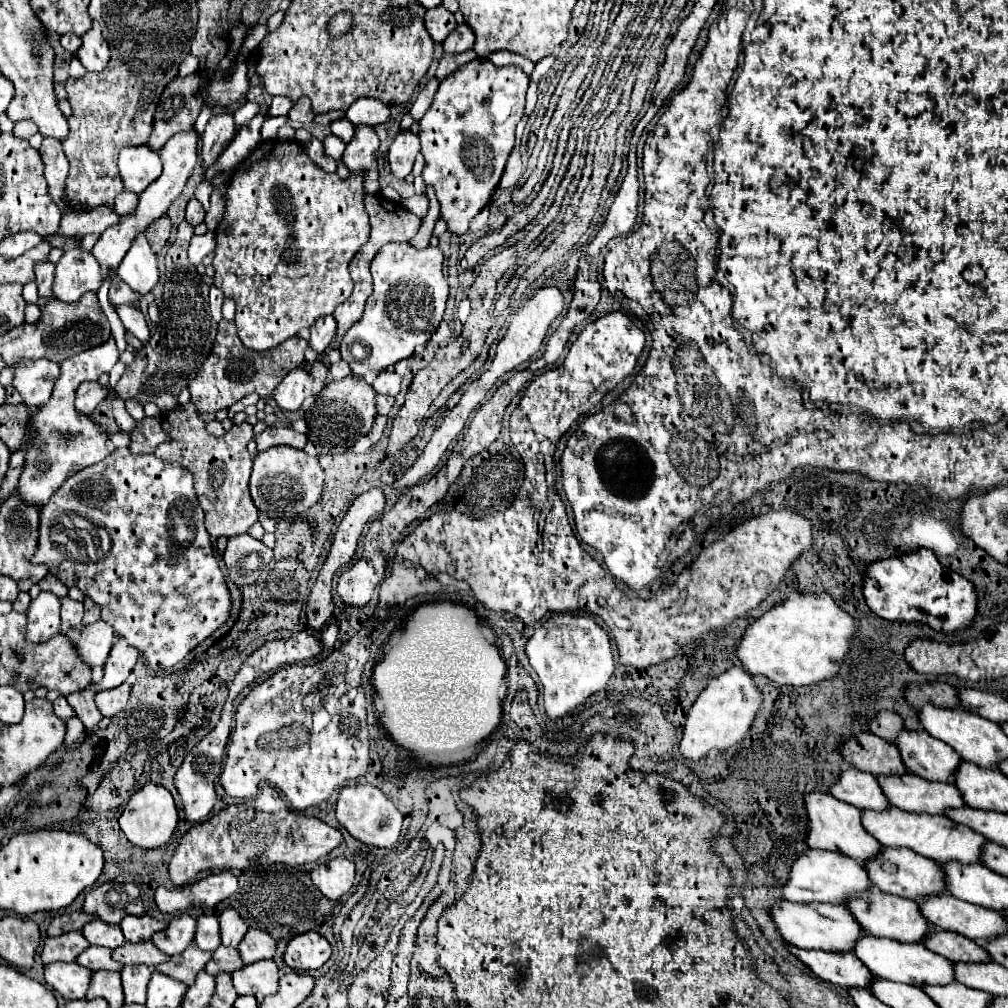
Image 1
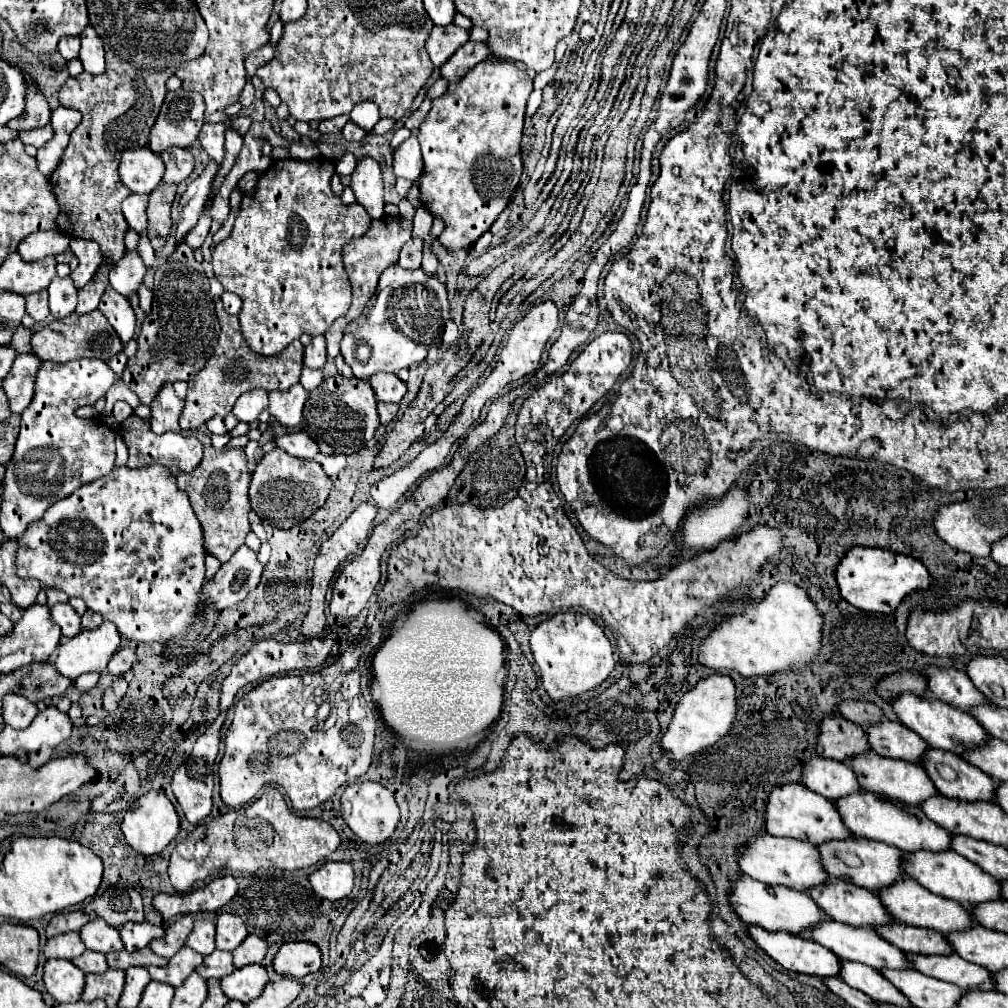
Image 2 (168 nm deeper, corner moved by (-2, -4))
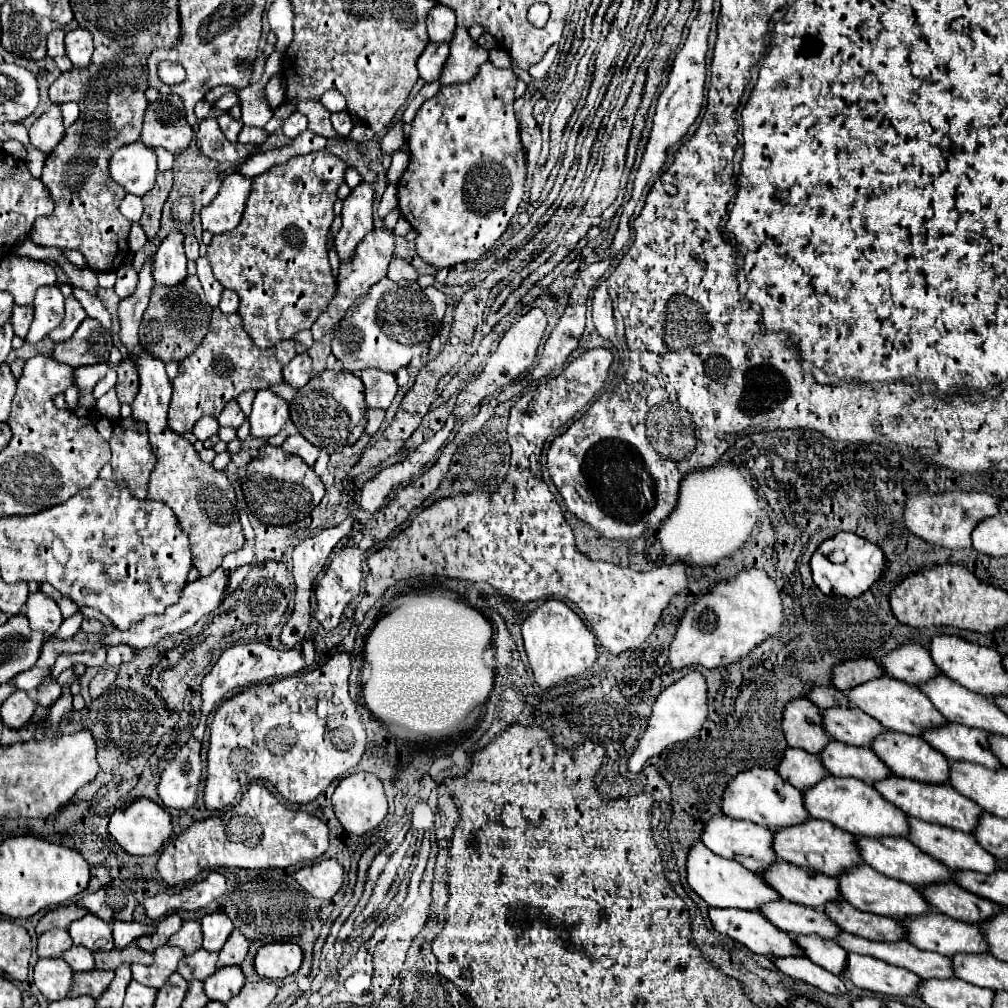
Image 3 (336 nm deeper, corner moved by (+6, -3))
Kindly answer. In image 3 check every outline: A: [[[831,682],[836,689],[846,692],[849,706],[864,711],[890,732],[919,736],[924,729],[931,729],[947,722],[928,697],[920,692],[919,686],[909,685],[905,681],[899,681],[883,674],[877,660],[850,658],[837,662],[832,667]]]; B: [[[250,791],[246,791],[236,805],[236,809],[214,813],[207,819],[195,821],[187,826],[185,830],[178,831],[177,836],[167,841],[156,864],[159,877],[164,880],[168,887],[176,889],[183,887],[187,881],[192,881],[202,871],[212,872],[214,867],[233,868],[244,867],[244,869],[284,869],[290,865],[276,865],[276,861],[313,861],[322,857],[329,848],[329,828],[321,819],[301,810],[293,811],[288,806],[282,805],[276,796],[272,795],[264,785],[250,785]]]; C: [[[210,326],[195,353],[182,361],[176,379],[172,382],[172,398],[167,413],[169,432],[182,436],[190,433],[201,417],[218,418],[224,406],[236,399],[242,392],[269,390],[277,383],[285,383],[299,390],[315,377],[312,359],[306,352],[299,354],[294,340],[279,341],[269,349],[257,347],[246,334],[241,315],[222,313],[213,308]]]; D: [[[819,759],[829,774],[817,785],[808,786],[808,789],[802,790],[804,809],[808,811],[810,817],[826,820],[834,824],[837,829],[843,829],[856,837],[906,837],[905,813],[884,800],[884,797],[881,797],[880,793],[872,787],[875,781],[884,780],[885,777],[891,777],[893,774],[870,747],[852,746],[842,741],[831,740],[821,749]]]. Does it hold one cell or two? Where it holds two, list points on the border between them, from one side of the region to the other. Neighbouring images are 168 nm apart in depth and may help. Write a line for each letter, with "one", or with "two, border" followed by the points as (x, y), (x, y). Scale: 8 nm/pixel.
A: two, border (883, 674), (856, 684), (846, 692)
B: one
C: two, border (298, 353), (281, 369), (283, 381)
D: two, border (829, 774), (852, 776), (871, 784)

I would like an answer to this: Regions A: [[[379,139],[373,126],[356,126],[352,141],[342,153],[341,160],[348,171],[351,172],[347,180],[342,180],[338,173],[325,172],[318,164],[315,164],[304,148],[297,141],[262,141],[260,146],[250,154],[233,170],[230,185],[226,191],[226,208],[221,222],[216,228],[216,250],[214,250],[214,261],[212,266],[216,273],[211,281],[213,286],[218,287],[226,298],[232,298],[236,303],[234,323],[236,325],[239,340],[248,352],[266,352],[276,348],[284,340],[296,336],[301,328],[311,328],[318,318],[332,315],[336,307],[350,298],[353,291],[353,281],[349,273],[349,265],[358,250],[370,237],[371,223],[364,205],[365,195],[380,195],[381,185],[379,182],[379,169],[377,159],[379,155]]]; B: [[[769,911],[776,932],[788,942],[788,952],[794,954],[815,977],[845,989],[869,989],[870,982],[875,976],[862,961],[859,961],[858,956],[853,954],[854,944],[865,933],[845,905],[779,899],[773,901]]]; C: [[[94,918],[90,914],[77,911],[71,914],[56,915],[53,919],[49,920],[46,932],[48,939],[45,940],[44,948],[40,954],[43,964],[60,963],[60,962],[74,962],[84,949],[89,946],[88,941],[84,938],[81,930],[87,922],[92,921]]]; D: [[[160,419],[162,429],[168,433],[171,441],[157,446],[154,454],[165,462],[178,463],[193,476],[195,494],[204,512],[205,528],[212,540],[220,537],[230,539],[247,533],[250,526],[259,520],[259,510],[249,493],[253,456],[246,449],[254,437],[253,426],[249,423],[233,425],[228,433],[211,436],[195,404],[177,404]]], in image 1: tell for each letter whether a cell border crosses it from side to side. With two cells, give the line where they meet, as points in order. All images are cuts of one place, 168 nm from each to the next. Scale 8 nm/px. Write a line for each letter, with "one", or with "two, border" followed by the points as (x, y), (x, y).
A: two, border (351, 173), (357, 174), (363, 180), (363, 192), (365, 194)
B: two, border (788, 944), (807, 949), (824, 949), (827, 952), (852, 953)
C: two, border (80, 931), (71, 930), (49, 937)
D: one

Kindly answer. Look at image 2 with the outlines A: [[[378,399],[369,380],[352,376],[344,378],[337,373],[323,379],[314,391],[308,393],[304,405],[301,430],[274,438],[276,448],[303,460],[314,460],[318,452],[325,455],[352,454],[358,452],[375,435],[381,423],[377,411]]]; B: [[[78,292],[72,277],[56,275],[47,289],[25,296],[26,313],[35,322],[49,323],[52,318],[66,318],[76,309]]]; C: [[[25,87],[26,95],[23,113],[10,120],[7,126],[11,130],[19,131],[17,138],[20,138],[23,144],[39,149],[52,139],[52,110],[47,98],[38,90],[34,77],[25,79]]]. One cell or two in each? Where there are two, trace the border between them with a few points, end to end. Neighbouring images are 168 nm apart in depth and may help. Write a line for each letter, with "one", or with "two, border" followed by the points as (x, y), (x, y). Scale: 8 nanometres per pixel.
A: two, border (301, 430), (315, 443), (319, 451)
B: two, border (47, 289), (48, 309), (52, 317)
C: two, border (50, 125), (21, 129), (19, 131)

